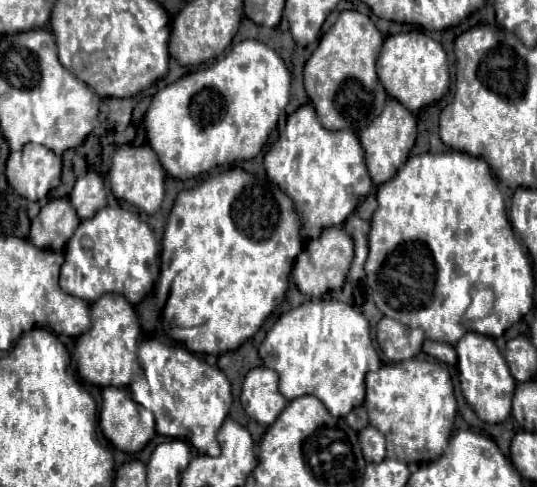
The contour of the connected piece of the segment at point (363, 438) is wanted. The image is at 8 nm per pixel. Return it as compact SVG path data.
M374 427L362 429L358 435L358 441L362 445L362 453L364 453L364 459L368 463L378 463L384 459L384 455L386 455L384 437Z

